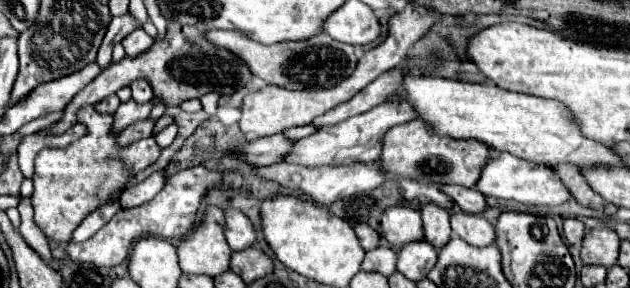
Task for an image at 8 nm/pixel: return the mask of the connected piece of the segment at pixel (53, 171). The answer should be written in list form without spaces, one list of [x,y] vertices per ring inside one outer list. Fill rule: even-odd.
[[[94,106],[80,108],[78,122],[88,130],[80,140],[74,140],[66,148],[40,150],[34,160],[34,192],[30,196],[34,222],[48,240],[56,240],[60,244],[72,242],[72,232],[90,212],[98,210],[106,202],[120,200],[126,182],[154,164],[162,150],[154,138],[144,138],[132,146],[120,148],[116,134],[112,132],[114,114],[102,114]]]

